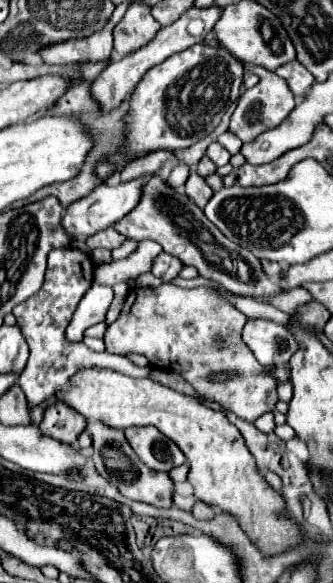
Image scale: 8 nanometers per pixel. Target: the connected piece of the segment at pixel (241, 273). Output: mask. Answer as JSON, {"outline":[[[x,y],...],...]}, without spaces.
{"outline":[[[152,175],[148,177],[148,181],[144,179],[142,197],[138,205],[124,219],[114,223],[114,229],[134,241],[152,239],[160,243],[166,253],[182,259],[186,265],[194,265],[200,277],[214,279],[236,295],[280,293],[280,287],[276,287],[276,283],[272,283],[264,275],[260,261],[250,251],[228,241],[186,193],[170,187],[160,175]]]}

